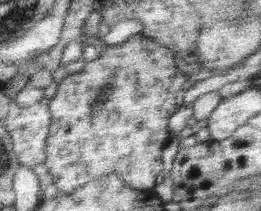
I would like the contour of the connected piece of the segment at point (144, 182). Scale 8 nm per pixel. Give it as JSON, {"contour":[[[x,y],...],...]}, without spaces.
{"contour":[[[134,37],[119,45],[101,50],[101,55],[88,63],[78,74],[61,80],[56,94],[48,100],[51,113],[49,136],[46,139],[45,166],[53,176],[59,192],[73,192],[99,176],[123,174],[137,168],[137,190],[153,189],[163,173],[162,151],[173,133],[168,127],[170,116],[183,107],[182,89],[187,72],[178,70],[175,54],[147,37]]]}

